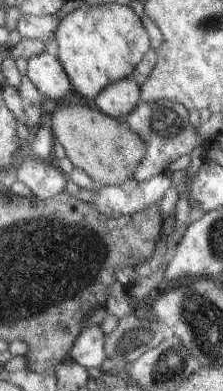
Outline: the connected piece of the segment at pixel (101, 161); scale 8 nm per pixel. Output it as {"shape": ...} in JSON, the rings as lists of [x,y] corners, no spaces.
{"shape":[[[57,105],[57,109],[48,109],[46,122],[49,124],[54,135],[54,143],[61,143],[75,168],[82,169],[93,181],[101,186],[116,186],[129,180],[134,174],[134,169],[145,157],[146,145],[144,139],[130,130],[122,119],[114,118],[97,111],[95,107],[86,105]]]}

